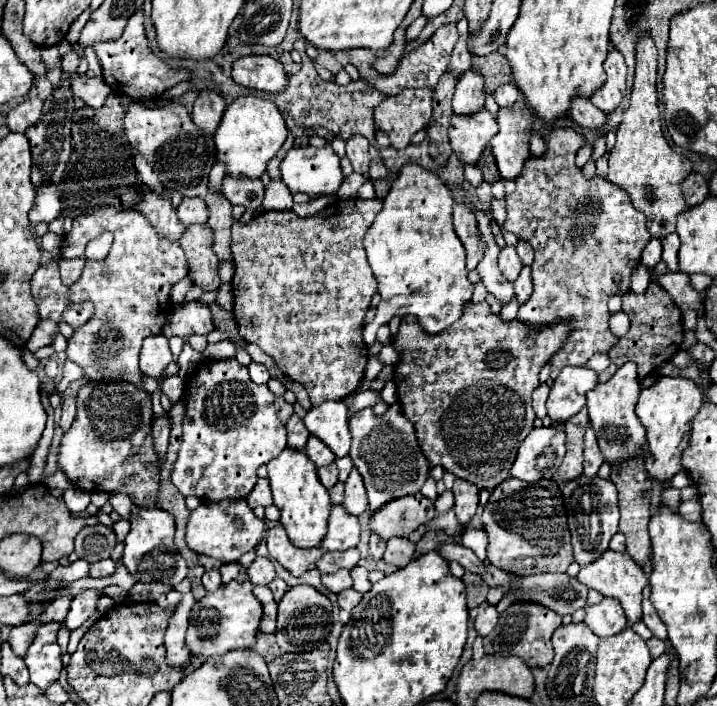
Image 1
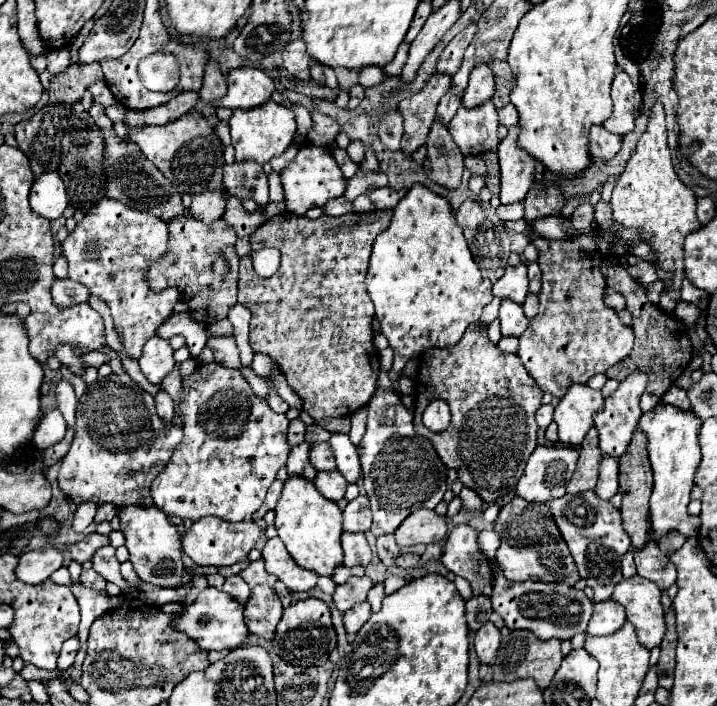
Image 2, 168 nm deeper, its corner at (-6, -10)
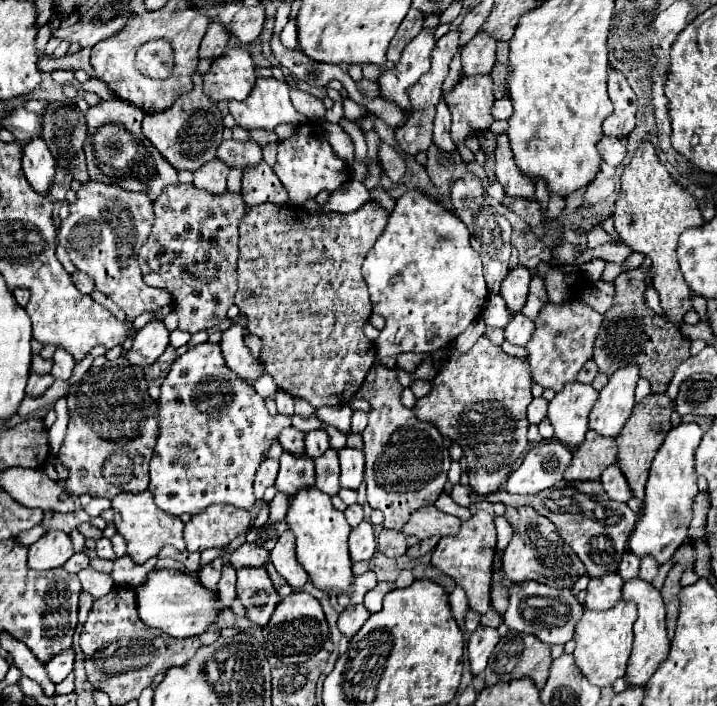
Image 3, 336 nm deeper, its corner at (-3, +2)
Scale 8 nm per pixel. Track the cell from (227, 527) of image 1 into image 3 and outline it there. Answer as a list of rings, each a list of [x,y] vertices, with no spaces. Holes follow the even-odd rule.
[[[211,504],[185,524],[187,550],[203,552],[207,548],[225,548],[237,536],[247,534],[249,528],[251,514],[247,510]]]

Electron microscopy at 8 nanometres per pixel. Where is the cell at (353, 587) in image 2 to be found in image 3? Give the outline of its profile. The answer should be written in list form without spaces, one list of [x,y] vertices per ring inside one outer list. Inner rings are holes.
[[[371,570],[361,574],[361,576],[353,576],[351,592],[347,592],[347,596],[337,596],[339,606],[349,606],[349,604],[363,602],[365,592],[369,592],[375,584],[377,584],[377,578],[375,578],[375,572],[371,572]]]

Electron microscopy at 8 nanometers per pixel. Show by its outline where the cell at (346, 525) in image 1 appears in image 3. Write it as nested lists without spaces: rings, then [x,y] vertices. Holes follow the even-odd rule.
[[[363,520],[359,526],[351,528],[349,554],[351,554],[353,562],[369,560],[373,556],[375,548],[377,548],[377,542],[375,542],[375,536],[373,536],[373,526],[369,522]]]

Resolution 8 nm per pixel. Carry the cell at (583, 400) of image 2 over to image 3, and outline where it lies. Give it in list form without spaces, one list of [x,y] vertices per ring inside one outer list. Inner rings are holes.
[[[565,384],[549,402],[547,418],[555,428],[555,438],[565,442],[569,448],[579,446],[589,430],[589,412],[597,398],[599,392],[591,384]]]

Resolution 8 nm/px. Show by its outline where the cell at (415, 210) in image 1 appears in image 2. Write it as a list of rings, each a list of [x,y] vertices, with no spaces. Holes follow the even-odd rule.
[[[424,186],[408,190],[394,208],[392,224],[376,238],[366,290],[394,350],[394,372],[402,372],[410,358],[420,358],[430,348],[454,346],[494,298],[492,282],[482,278],[448,200]]]

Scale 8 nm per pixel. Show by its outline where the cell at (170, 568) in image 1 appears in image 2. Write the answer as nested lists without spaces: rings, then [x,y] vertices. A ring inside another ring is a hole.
[[[126,506],[118,510],[120,518],[120,530],[126,538],[126,548],[130,552],[130,562],[138,576],[144,582],[164,586],[164,588],[176,588],[176,584],[182,578],[182,536],[176,530],[176,526],[168,520],[168,516],[156,508],[156,506]]]

